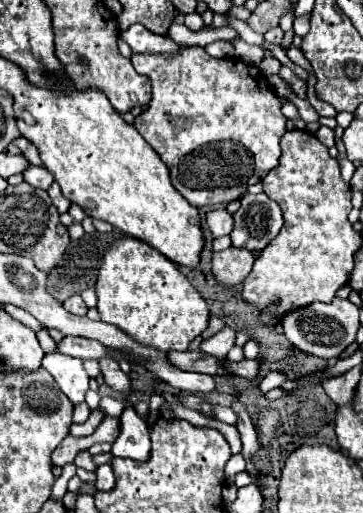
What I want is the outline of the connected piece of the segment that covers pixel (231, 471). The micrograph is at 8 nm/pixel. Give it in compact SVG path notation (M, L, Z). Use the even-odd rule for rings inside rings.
M235 454L235 456L227 462L227 466L225 466L225 478L227 478L227 482L233 482L235 476L237 476L239 472L243 472L243 470L245 470L245 460L243 460L241 454Z

